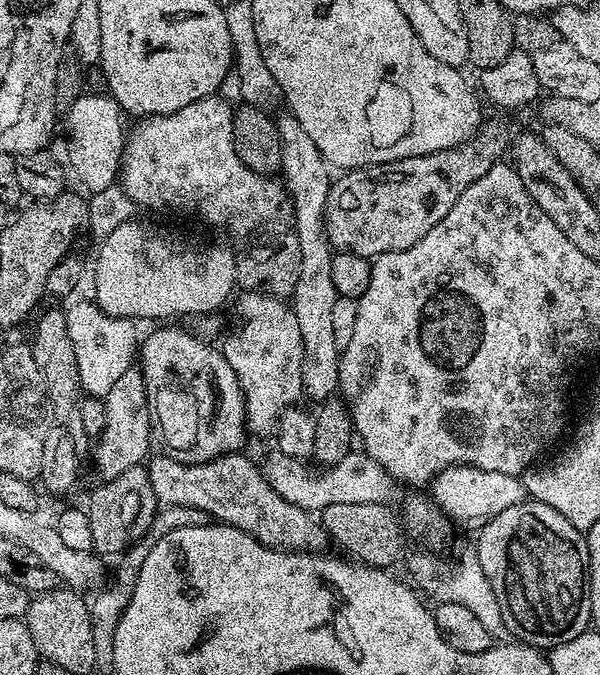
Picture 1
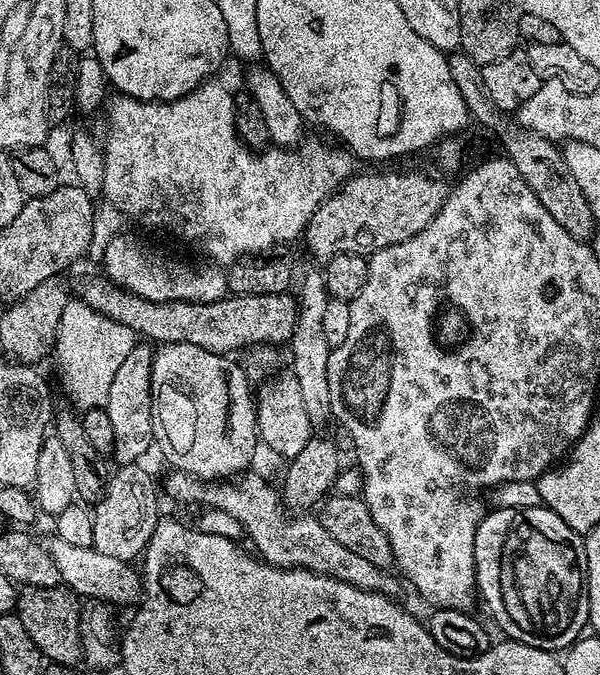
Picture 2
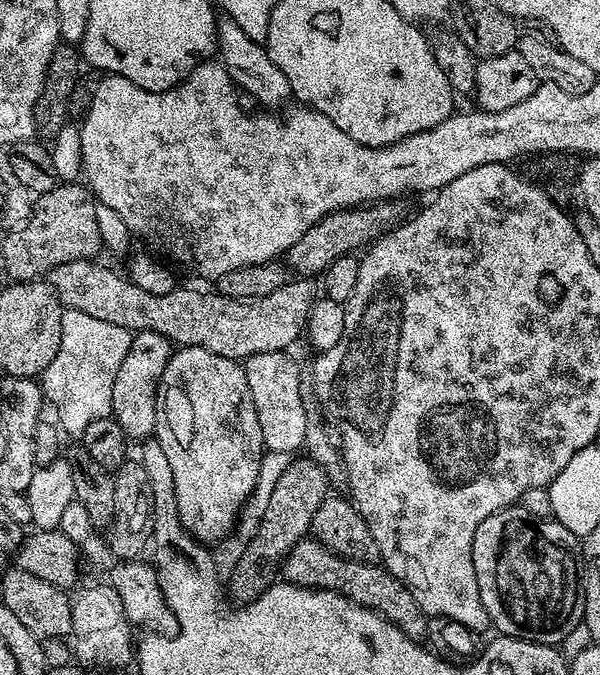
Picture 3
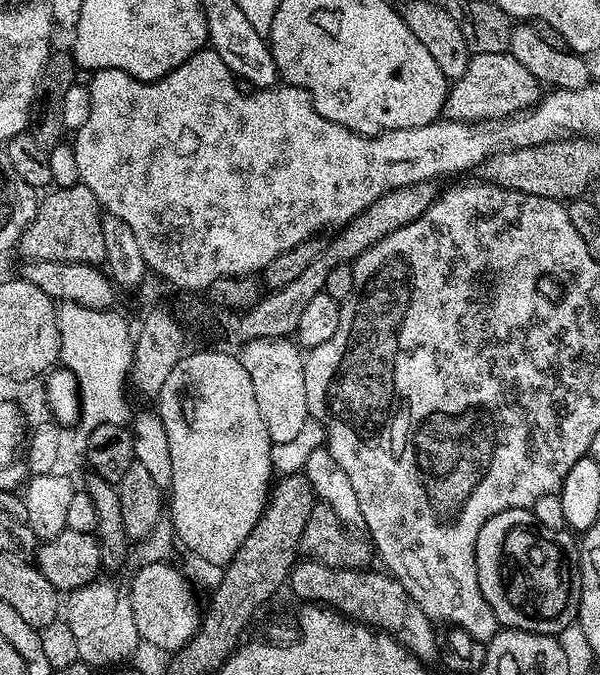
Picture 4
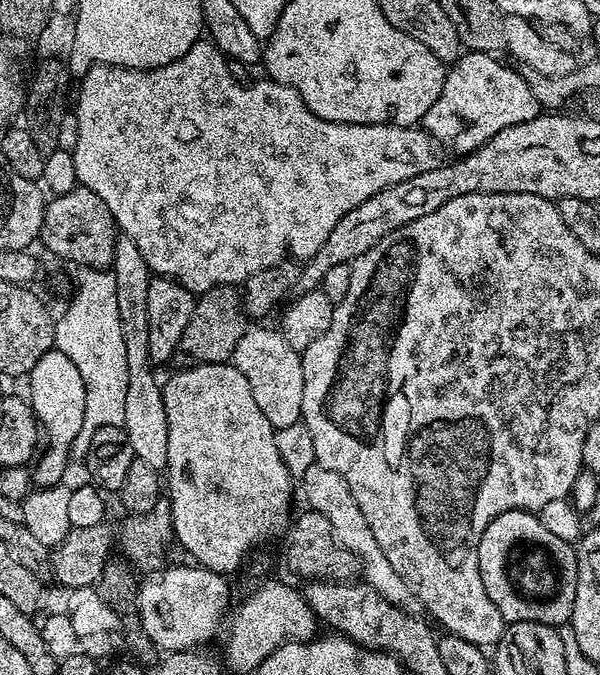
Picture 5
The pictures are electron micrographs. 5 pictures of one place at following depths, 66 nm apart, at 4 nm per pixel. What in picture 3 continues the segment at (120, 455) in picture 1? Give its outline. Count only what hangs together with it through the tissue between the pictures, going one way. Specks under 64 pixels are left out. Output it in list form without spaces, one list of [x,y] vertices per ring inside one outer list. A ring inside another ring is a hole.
[[[137,332],[132,337],[126,358],[118,368],[117,378],[114,380],[112,408],[112,416],[122,426],[129,441],[144,442],[156,431],[160,383],[173,351],[172,341],[157,332]]]

